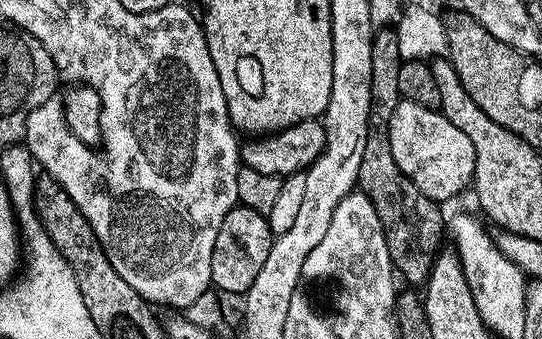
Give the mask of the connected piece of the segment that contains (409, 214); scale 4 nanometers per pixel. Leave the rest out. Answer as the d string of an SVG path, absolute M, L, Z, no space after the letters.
M380 28L373 43L373 85L371 86L370 131L366 135L364 156L358 170L358 186L370 199L385 233L386 245L394 270L413 287L426 284L431 275L435 256L444 246L445 215L439 212L440 204L422 193L409 177L402 173L393 158L389 142L388 125L393 112L402 99L400 93L400 65L402 43L397 41L392 28Z

